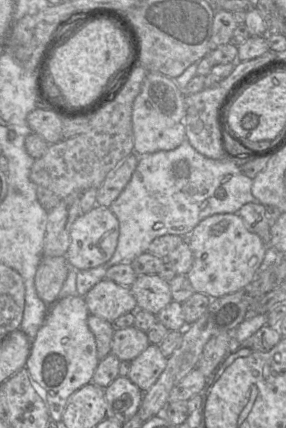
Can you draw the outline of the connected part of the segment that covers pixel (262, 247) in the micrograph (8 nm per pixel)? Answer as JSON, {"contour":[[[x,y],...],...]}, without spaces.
{"contour":[[[220,213],[204,218],[185,238],[193,254],[193,265],[186,274],[194,290],[211,299],[234,293],[251,283],[264,259],[267,245],[255,233],[250,232],[237,213]]]}

